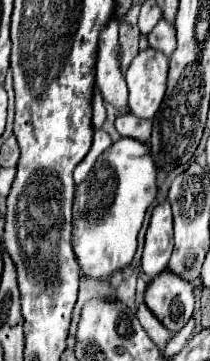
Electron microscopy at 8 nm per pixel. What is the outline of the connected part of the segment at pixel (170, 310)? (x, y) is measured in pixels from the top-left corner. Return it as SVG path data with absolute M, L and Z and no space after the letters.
M163 271L147 285L145 305L165 329L175 333L193 315L193 285L177 279L177 275L169 275L169 271Z

